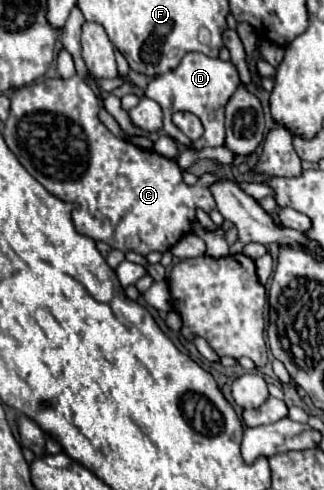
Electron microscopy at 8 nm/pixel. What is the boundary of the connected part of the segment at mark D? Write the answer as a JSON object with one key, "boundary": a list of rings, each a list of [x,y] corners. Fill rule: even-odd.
{"boundary":[[[191,52],[187,54],[181,64],[161,76],[157,76],[155,80],[149,82],[145,94],[155,100],[161,108],[163,108],[163,132],[167,136],[171,136],[173,140],[177,140],[179,144],[193,148],[193,150],[201,150],[201,148],[215,148],[215,146],[223,146],[225,144],[225,126],[223,126],[223,114],[225,114],[225,106],[231,98],[231,94],[237,90],[237,86],[241,84],[237,68],[231,62],[223,62],[219,58],[209,58],[205,54],[197,54]],[[179,110],[187,110],[195,116],[201,118],[203,126],[205,126],[205,134],[191,142],[171,120],[173,112]]]}

